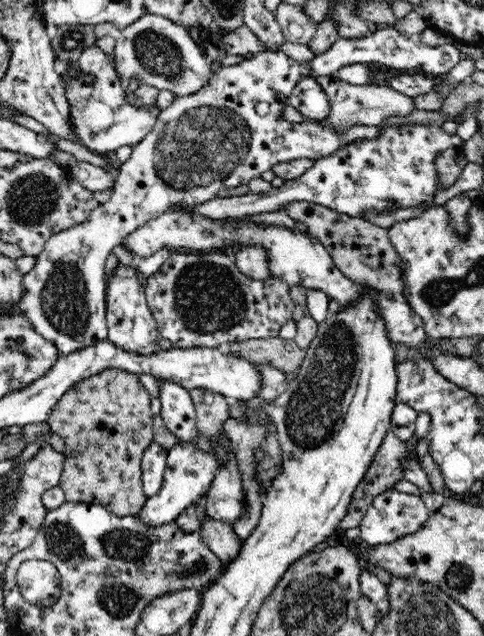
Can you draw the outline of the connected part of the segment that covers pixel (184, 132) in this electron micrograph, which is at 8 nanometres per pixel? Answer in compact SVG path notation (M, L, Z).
M388 26L386 29L382 30L374 30L370 32L366 37L362 37L361 39L338 39L335 44L321 56L314 57L312 60L306 62L300 62L294 57L287 56L284 52L270 52L264 51L257 53L252 57L244 57L238 63L228 66L228 67L220 67L214 76L210 79L210 82L200 90L200 92L195 92L192 96L182 96L182 98L175 98L172 103L161 110L157 116L155 125L153 129L148 133L148 136L144 137L144 140L141 140L136 146L132 146L132 152L130 158L122 163L121 167L116 170L117 171L117 179L115 186L112 190L112 194L107 202L103 204L99 204L92 212L88 215L88 218L81 222L80 224L75 224L70 228L61 230L60 232L56 232L55 235L50 236L42 249L42 252L37 256L36 264L34 268L28 272L28 274L24 275L24 300L22 300L22 306L18 308L18 311L24 312L24 314L30 319L30 323L32 323L32 327L36 329L46 340L53 342L55 347L58 349L59 356L65 356L68 354L72 354L72 352L78 352L78 350L82 348L88 348L88 346L92 346L92 344L96 344L96 342L100 342L100 340L106 340L108 325L105 317L105 308L106 308L106 280L104 280L104 261L113 246L116 244L122 244L125 238L132 234L137 228L140 228L142 224L146 224L148 220L152 220L161 214L164 214L170 208L174 206L183 206L183 208L194 207L196 205L204 204L204 202L208 202L209 200L215 199L217 197L217 193L222 188L238 188L239 186L248 184L249 180L252 178L256 178L262 174L262 172L266 172L266 170L270 170L270 167L273 167L275 164L283 163L284 161L289 161L292 159L299 158L312 158L314 160L331 155L332 152L337 151L337 148L340 145L349 143L350 141L356 139L365 139L368 137L373 137L378 134L378 127L376 126L354 126L354 128L350 128L346 134L341 134L341 132L335 132L333 128L323 128L316 121L305 121L302 125L292 124L288 122L283 115L283 110L285 109L285 105L289 102L289 96L291 95L292 90L298 85L300 80L313 80L318 76L329 76L335 74L340 68L343 66L348 66L356 63L380 63L384 64L388 68L395 69L397 73L410 73L410 74L422 74L424 77L433 78L435 80L439 79L442 75L445 75L447 72L450 72L456 64L460 61L460 53L458 53L458 49L454 49L454 47L446 46L446 47L426 47L424 44L415 40L415 38L407 38L402 36L397 30L394 30L391 26Z

